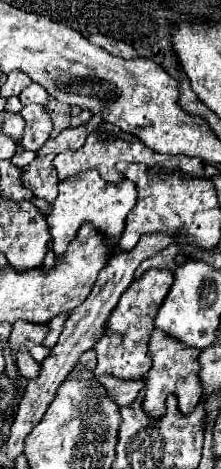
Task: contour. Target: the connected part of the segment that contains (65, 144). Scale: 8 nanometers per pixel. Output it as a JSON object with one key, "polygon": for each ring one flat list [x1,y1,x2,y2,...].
{"polygon":[[93,114,93,118,77,128,63,130,57,138,47,140,47,144,37,152,39,156,45,156,49,152,65,152,65,150,79,150,85,144,85,138,103,122,101,114]]}

